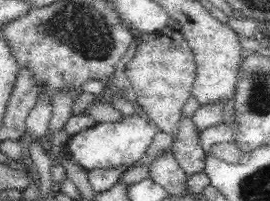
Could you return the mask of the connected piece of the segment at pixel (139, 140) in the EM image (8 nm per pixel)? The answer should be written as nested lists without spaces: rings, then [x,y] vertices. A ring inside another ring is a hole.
[[[136,113],[125,115],[119,121],[101,122],[98,120],[93,127],[71,135],[63,146],[63,150],[87,173],[119,166],[125,166],[127,169],[145,155],[147,147],[151,145],[153,137],[157,133],[156,128],[150,119],[145,120]]]

